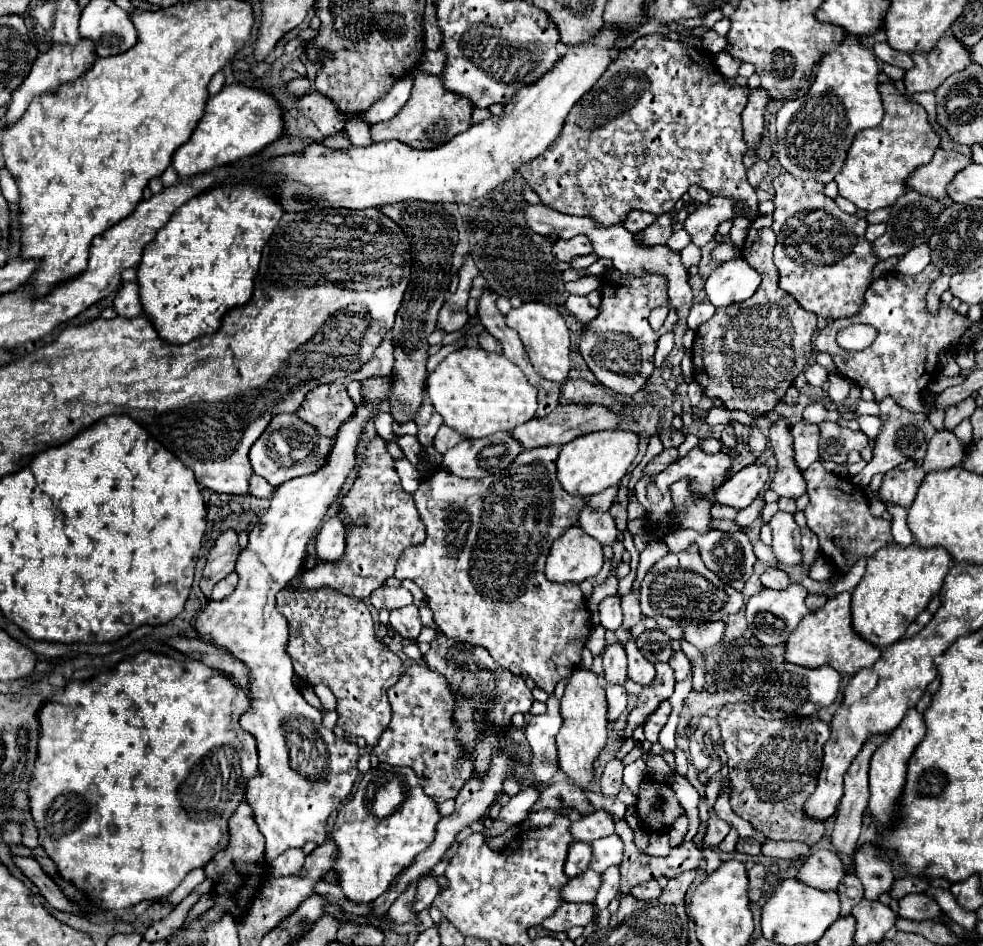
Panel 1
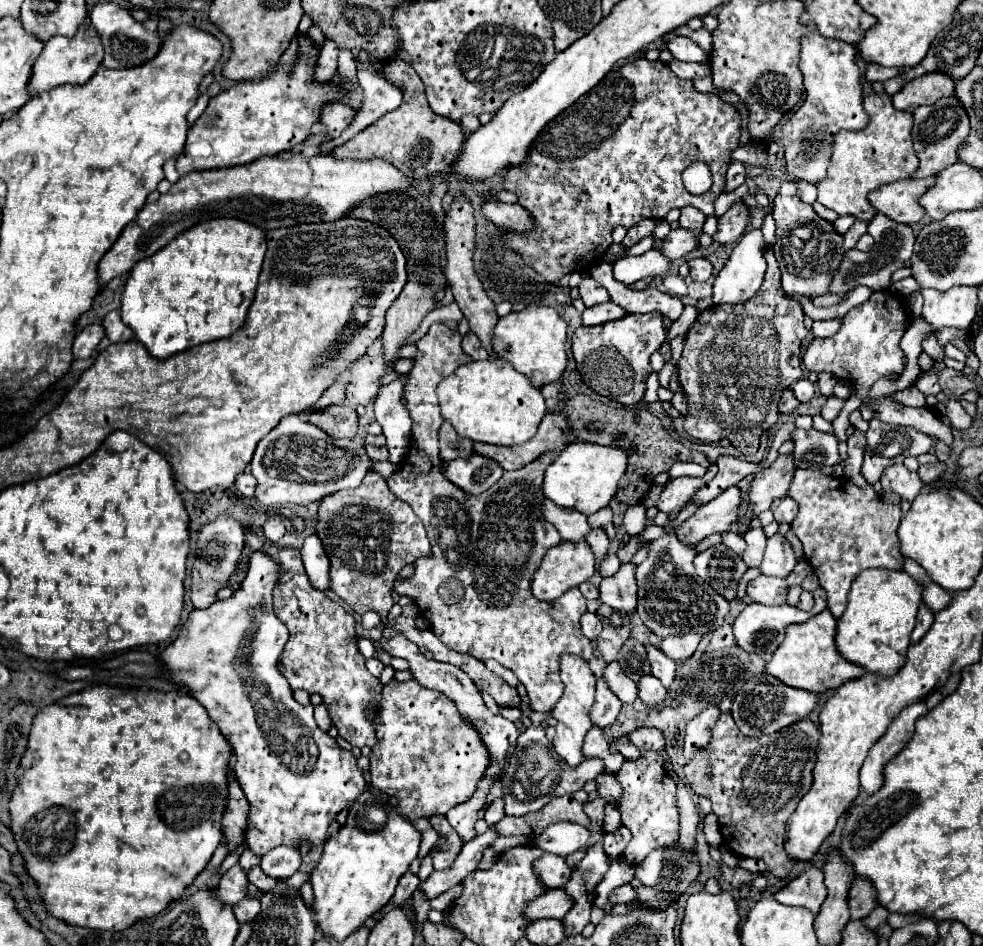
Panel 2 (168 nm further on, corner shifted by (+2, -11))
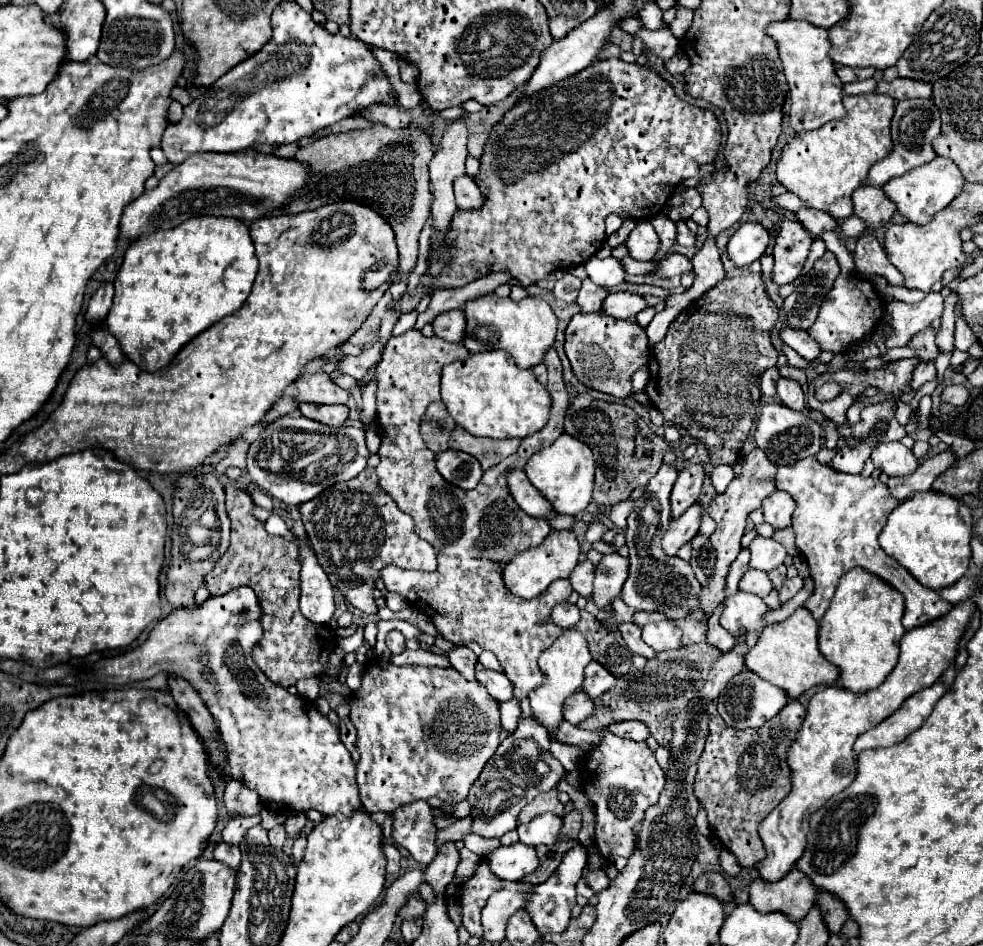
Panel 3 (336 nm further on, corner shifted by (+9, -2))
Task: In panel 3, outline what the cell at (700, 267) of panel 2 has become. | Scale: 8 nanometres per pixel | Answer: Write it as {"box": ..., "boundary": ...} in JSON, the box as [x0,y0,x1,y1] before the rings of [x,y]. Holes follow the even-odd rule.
{"box":[652,253,692,279],"boundary":[[[668,253],[662,261],[658,261],[658,267],[652,273],[658,275],[660,279],[670,279],[670,277],[682,275],[690,269],[692,269],[692,261],[688,257],[678,255],[678,253]]]}

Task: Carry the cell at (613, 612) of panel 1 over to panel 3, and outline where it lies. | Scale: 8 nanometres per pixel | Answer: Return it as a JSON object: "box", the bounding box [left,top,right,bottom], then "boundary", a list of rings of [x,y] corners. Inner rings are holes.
{"box":[550,603,580,629],"boundary":[[[560,603],[552,609],[550,621],[556,623],[558,627],[562,627],[562,629],[574,627],[580,621],[580,609],[576,605],[570,605],[570,603]]]}

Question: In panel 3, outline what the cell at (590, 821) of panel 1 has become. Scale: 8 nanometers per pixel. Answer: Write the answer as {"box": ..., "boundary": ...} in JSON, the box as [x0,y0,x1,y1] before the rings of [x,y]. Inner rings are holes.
{"box":[516,813,562,847],"boundary":[[[544,813],[530,823],[520,823],[516,827],[516,833],[520,837],[520,843],[538,847],[538,845],[552,845],[558,837],[558,831],[562,827],[562,819],[552,813]]]}

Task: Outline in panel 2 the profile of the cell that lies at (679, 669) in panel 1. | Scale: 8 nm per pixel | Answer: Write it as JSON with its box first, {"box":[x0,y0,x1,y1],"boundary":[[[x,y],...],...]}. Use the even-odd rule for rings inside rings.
{"box":[647,646,677,688],"boundary":[[[647,646],[647,652],[649,652],[649,662],[651,662],[653,676],[657,676],[663,682],[665,688],[671,688],[671,684],[675,680],[675,668],[677,668],[675,662],[667,654],[659,652],[653,646]]]}

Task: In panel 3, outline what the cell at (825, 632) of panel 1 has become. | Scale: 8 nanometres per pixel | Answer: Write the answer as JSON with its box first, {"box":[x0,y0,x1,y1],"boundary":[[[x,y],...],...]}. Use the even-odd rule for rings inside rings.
{"box":[744,607,840,699],"boundary":[[[804,607],[796,609],[780,623],[768,625],[762,631],[758,643],[746,653],[744,665],[764,681],[780,687],[788,699],[798,699],[798,695],[816,685],[832,685],[840,675],[836,667],[828,663],[818,651],[818,623]]]}

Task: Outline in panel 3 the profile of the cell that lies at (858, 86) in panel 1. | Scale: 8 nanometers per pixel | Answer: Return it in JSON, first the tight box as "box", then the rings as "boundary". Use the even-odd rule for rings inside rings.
{"box":[766,21,842,133],"boundary":[[[774,21],[766,27],[768,37],[772,37],[778,45],[780,61],[784,67],[784,75],[790,87],[792,111],[790,111],[790,127],[794,133],[812,131],[832,119],[842,119],[842,81],[836,77],[836,65],[828,57],[830,41],[828,31],[808,23],[808,21]]]}

